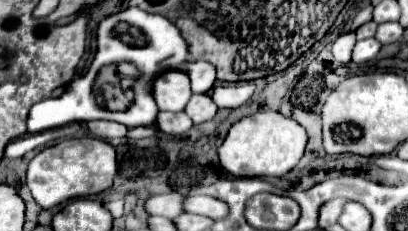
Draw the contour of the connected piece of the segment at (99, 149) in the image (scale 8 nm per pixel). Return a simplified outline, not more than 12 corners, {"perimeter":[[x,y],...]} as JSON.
{"perimeter":[[64,139],[28,165],[42,209],[112,187],[116,151]]}

